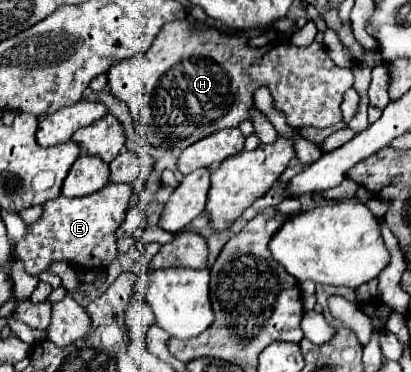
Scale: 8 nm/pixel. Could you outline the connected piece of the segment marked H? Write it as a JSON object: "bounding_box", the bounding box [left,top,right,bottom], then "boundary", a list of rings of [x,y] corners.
{"bounding_box":[107,19,353,149],"boundary":[[[179,19],[171,21],[161,27],[157,33],[153,45],[139,55],[127,57],[107,71],[109,89],[117,93],[121,101],[125,101],[133,113],[133,117],[139,117],[145,125],[145,139],[151,145],[163,147],[163,149],[185,149],[199,141],[201,137],[207,137],[213,131],[225,129],[225,127],[237,127],[243,119],[249,119],[249,109],[253,107],[253,91],[261,85],[267,85],[275,107],[285,113],[287,123],[293,129],[301,127],[331,127],[341,123],[341,99],[343,93],[353,87],[353,71],[349,67],[341,69],[337,67],[327,51],[319,43],[311,43],[307,47],[297,47],[293,43],[271,43],[265,47],[249,47],[245,37],[231,37],[225,33],[219,33],[214,28],[203,31],[195,31],[191,21]]]}

